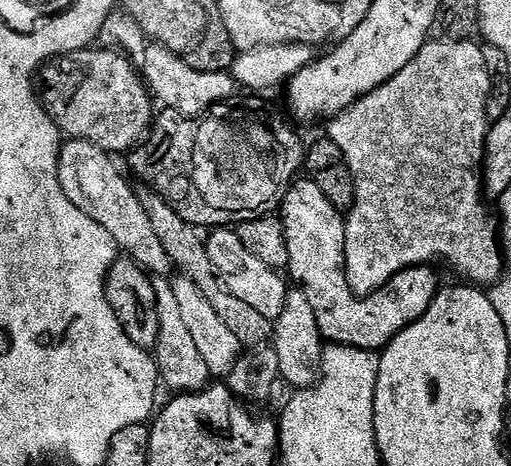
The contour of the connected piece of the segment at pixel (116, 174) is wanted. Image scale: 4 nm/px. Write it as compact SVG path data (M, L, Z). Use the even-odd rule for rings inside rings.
M67 138L62 144L62 150L58 152L58 180L68 201L72 201L76 205L76 209L88 213L88 217L92 217L92 221L96 221L96 225L103 227L112 236L112 241L116 241L119 252L125 253L133 259L143 271L151 276L169 276L172 271L170 258L168 253L164 253L164 245L160 245L156 232L152 230L152 221L148 221L148 213L144 213L139 194L136 191L134 193L130 188L131 180L129 178L126 180L122 176L121 169L110 159L113 159L111 152L100 149L83 139Z

